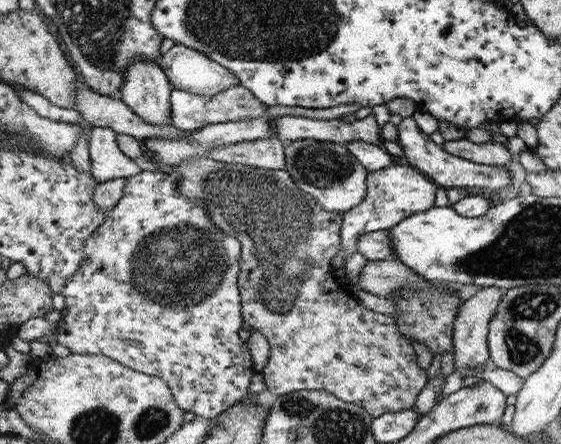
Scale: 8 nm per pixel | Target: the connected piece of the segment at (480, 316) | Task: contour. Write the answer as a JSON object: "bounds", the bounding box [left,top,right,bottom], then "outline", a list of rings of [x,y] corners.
{"bounds":[453,286,504,378],"outline":[[[497,286],[482,287],[474,296],[465,300],[460,306],[455,318],[455,334],[453,353],[455,356],[455,371],[462,372],[463,378],[468,370],[488,364],[491,360],[488,346],[488,324],[495,315],[504,291]]]}

